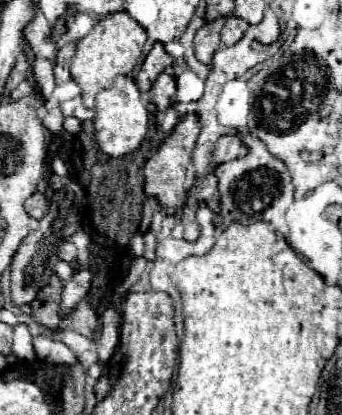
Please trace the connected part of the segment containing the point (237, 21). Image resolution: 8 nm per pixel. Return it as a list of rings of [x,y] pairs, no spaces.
[[[228,17],[224,27],[222,27],[222,43],[224,45],[234,45],[236,41],[242,39],[244,31],[248,29],[248,23],[240,17]]]

